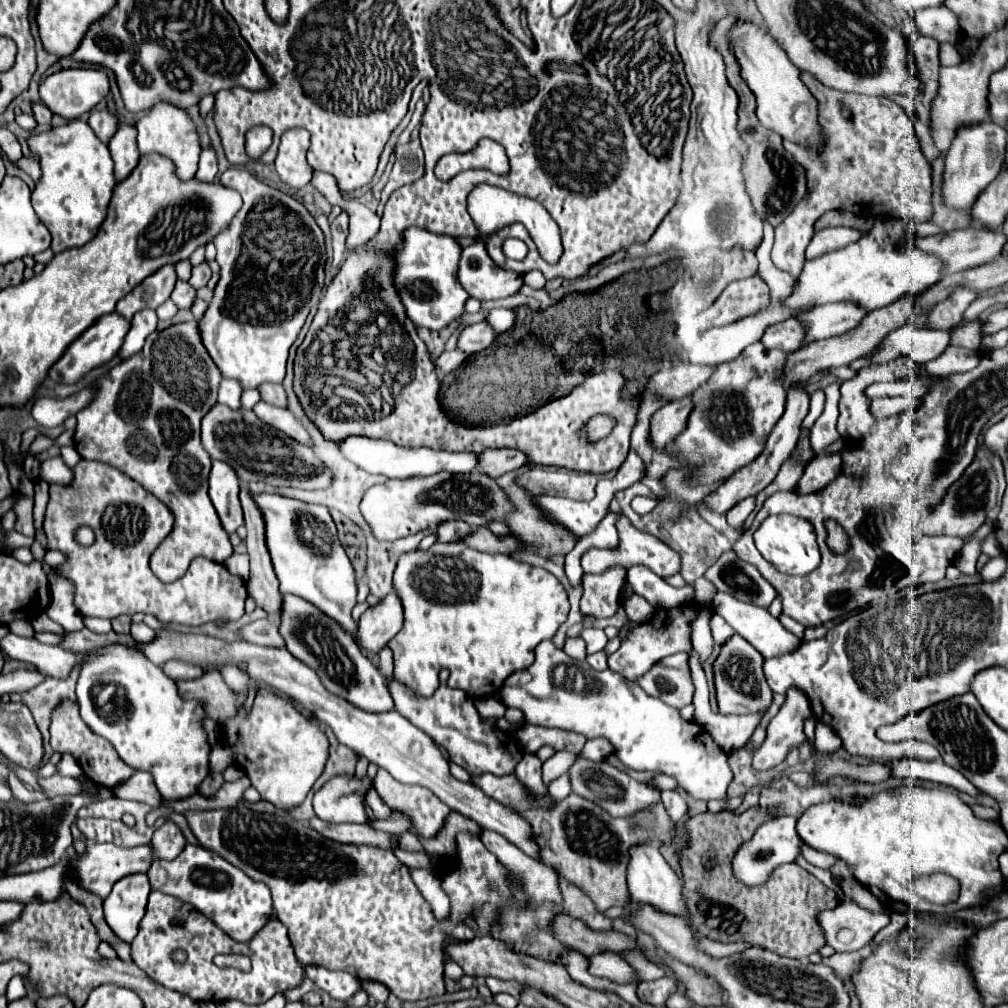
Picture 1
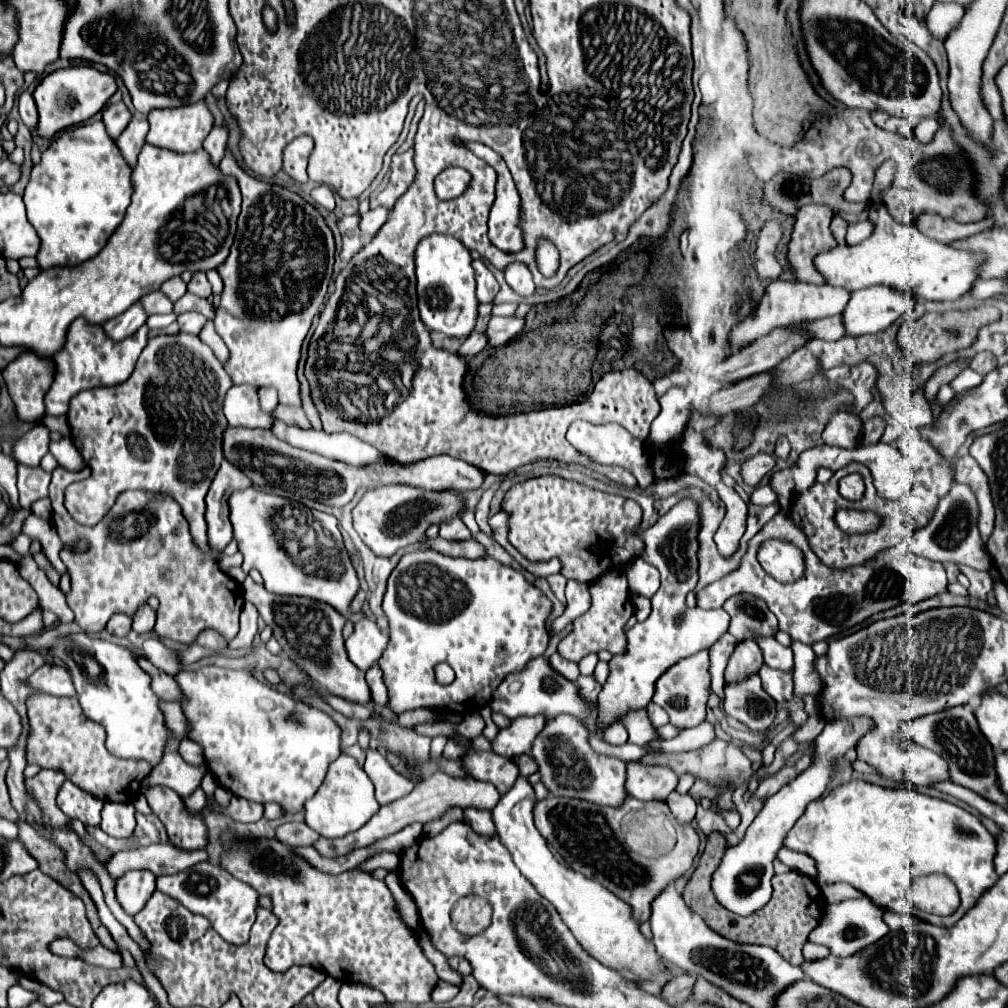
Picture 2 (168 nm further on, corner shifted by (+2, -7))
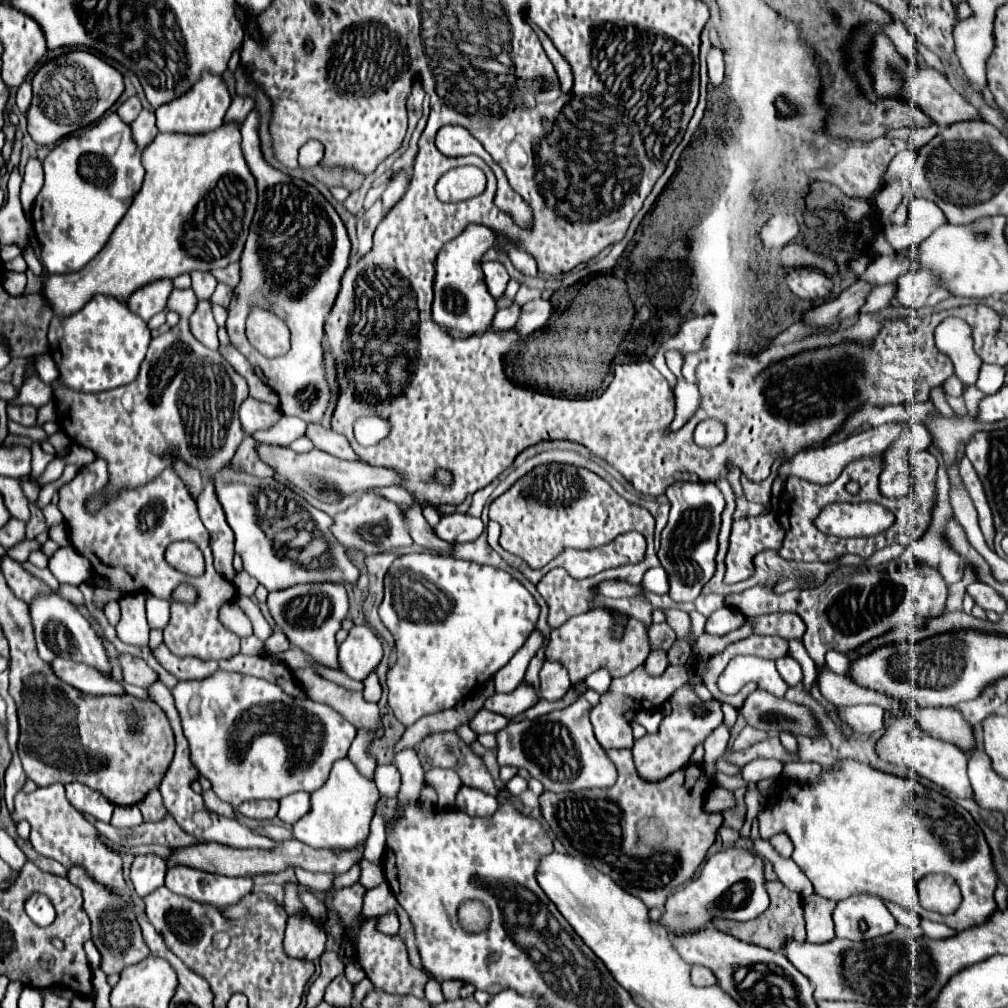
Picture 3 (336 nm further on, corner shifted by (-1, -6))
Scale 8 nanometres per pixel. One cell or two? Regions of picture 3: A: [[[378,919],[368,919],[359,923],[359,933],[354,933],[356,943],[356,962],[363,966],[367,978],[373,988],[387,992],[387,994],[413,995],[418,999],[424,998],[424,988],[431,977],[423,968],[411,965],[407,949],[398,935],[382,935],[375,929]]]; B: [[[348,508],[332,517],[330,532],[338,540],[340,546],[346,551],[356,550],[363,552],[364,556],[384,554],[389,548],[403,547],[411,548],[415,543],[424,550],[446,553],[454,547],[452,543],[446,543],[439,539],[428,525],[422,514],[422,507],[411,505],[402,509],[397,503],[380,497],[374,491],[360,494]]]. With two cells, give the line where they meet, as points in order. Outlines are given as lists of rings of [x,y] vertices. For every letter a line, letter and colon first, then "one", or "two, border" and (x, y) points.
A: one
B: two, border (404, 510), (403, 516), (408, 535), (414, 542)

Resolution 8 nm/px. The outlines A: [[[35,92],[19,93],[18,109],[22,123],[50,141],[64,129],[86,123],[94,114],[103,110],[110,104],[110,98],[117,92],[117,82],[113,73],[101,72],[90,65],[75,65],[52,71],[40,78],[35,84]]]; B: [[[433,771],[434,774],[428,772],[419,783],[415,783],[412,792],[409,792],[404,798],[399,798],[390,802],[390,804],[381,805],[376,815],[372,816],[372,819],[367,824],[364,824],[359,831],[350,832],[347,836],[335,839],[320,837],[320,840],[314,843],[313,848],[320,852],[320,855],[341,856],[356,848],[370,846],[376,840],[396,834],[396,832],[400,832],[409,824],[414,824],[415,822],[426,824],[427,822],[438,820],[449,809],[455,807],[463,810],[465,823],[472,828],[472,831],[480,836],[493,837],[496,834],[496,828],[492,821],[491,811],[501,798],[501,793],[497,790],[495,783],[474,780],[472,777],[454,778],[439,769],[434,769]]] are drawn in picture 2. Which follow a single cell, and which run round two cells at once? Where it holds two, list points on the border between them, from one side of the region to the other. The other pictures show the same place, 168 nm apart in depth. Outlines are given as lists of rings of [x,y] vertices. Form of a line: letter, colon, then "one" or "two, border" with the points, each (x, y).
A: two, border (33, 94), (32, 97), (38, 116), (34, 131)
B: two, border (463, 811), (466, 807), (476, 807), (490, 811)

